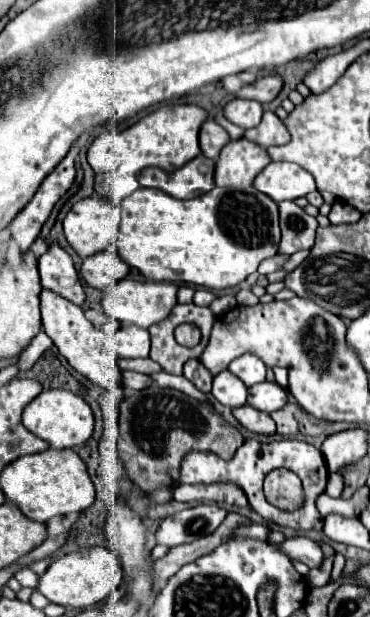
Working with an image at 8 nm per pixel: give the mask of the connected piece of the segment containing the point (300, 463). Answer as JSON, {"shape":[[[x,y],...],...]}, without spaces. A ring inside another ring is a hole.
{"shape":[[[246,440],[234,460],[226,462],[220,460],[220,456],[216,456],[214,452],[190,452],[188,456],[184,456],[182,466],[180,466],[180,484],[214,484],[214,482],[232,482],[238,488],[244,490],[250,508],[254,512],[258,512],[264,520],[272,520],[280,526],[288,526],[292,530],[320,530],[324,526],[324,518],[320,516],[320,512],[316,510],[314,502],[316,498],[324,492],[326,488],[326,480],[328,480],[328,466],[322,458],[322,452],[318,448],[314,448],[308,442],[302,440],[276,440],[270,444],[260,444],[258,440]],[[274,468],[288,468],[292,472],[296,472],[304,484],[304,504],[302,508],[294,510],[294,512],[286,512],[280,510],[276,506],[272,506],[262,492],[262,480],[264,476],[274,470]]]}

